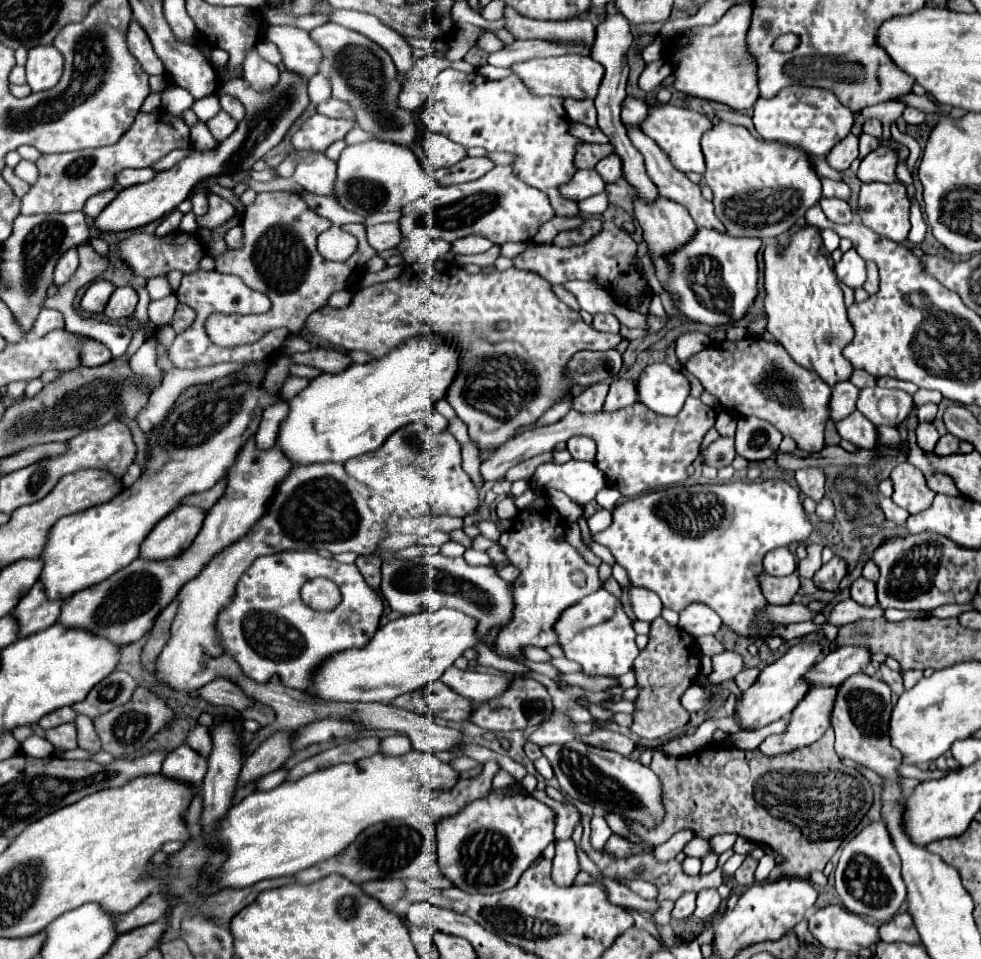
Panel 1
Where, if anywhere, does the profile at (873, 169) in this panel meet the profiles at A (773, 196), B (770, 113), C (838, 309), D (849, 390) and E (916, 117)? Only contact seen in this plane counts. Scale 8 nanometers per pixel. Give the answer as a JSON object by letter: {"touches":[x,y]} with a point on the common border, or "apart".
{"A":"apart","B":"apart","C":"apart","D":"apart","E":"apart"}

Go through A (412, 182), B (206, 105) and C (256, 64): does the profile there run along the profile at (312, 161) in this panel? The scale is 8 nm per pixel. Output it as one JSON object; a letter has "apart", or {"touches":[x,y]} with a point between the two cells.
{"A":{"touches":[334,178]},"B":"apart","C":"apart"}

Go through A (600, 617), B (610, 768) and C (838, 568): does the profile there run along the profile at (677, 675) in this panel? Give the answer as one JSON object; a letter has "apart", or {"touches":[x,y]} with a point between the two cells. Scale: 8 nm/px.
{"A":{"touches":[634,659]},"B":"apart","C":"apart"}

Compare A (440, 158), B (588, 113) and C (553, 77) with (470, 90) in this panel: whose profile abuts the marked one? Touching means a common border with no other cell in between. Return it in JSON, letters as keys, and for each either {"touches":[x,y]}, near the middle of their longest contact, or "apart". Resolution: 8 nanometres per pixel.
{"A":{"touches":[454,141]},"B":{"touches":[566,111]},"C":{"touches":[531,93]}}

